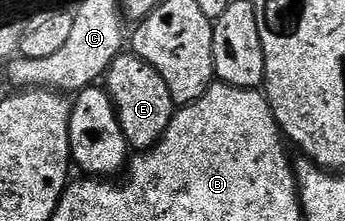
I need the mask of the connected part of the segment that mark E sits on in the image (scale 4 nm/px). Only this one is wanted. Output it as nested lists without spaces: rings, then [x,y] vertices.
[[[123,51],[110,64],[110,70],[104,78],[104,88],[120,119],[127,146],[134,151],[153,149],[166,134],[166,128],[172,123],[176,112],[172,91],[168,91],[168,83],[160,79],[160,71],[144,63],[144,59],[137,57],[133,51]]]

